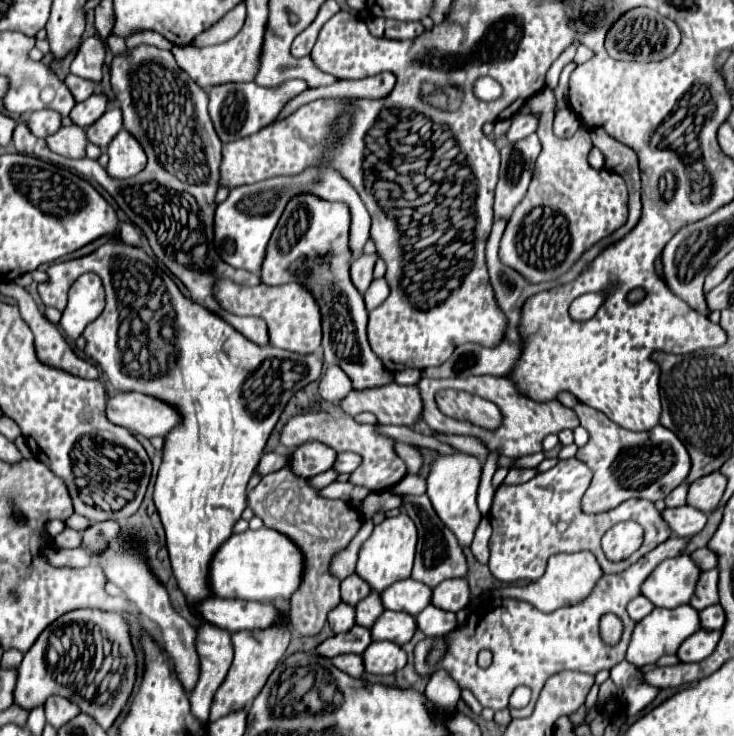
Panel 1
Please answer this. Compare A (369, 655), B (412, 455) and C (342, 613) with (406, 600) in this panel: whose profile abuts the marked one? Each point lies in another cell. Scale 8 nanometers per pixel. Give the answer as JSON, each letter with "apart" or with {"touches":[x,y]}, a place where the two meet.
{"A":"apart","B":"apart","C":"apart"}

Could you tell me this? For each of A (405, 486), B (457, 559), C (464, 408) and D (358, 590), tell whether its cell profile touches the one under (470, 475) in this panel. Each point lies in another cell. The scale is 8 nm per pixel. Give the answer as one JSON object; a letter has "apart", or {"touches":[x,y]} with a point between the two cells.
{"A":{"touches":[427,486]},"B":{"touches":[443,522]},"C":"apart","D":"apart"}

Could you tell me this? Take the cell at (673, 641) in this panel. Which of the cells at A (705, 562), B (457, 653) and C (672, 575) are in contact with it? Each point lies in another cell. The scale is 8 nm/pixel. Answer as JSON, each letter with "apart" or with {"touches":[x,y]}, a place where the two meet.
{"A":"apart","B":{"touches":[629,640]},"C":{"touches":[671,608]}}

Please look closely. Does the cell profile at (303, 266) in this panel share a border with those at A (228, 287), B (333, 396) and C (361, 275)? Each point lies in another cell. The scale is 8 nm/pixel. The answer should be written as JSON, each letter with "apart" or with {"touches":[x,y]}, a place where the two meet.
{"A":{"touches":[320,314]},"B":{"touches":[343,372]},"C":{"touches":[351,279]}}

